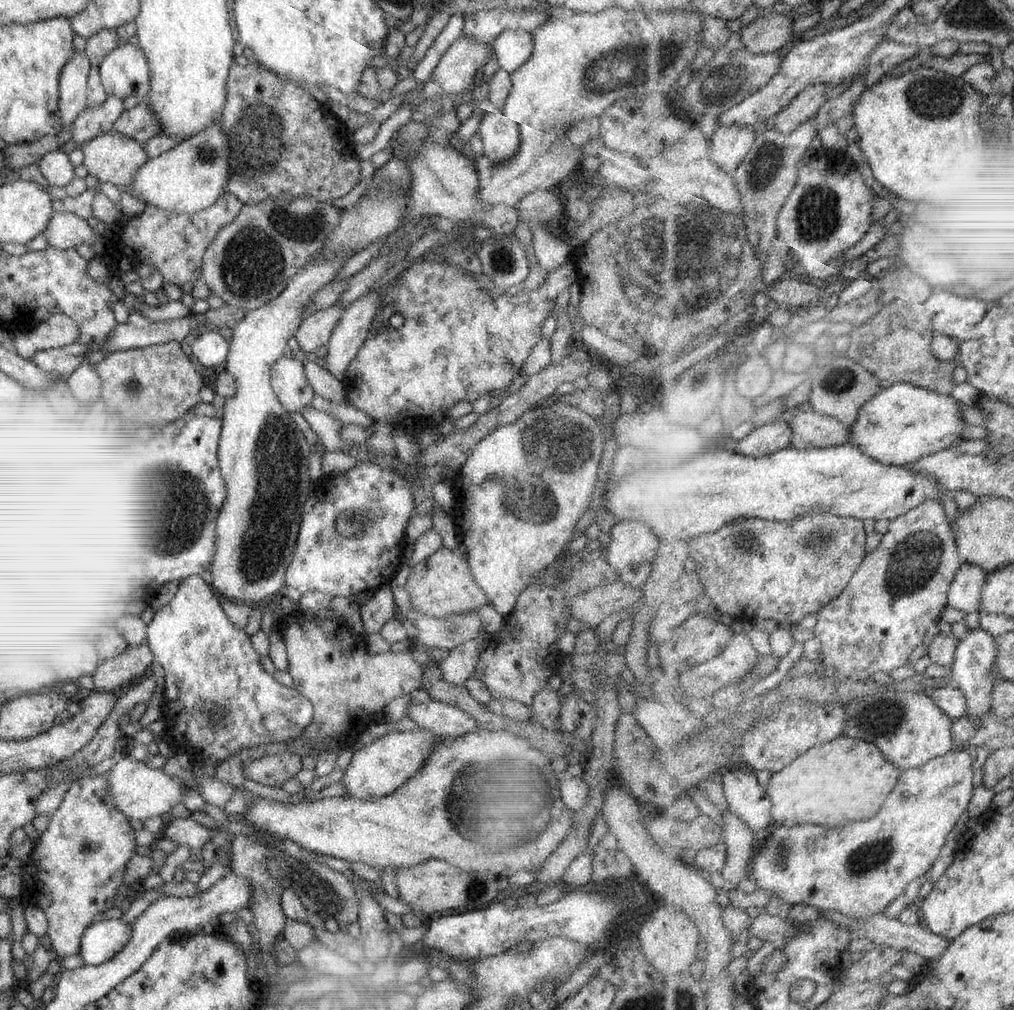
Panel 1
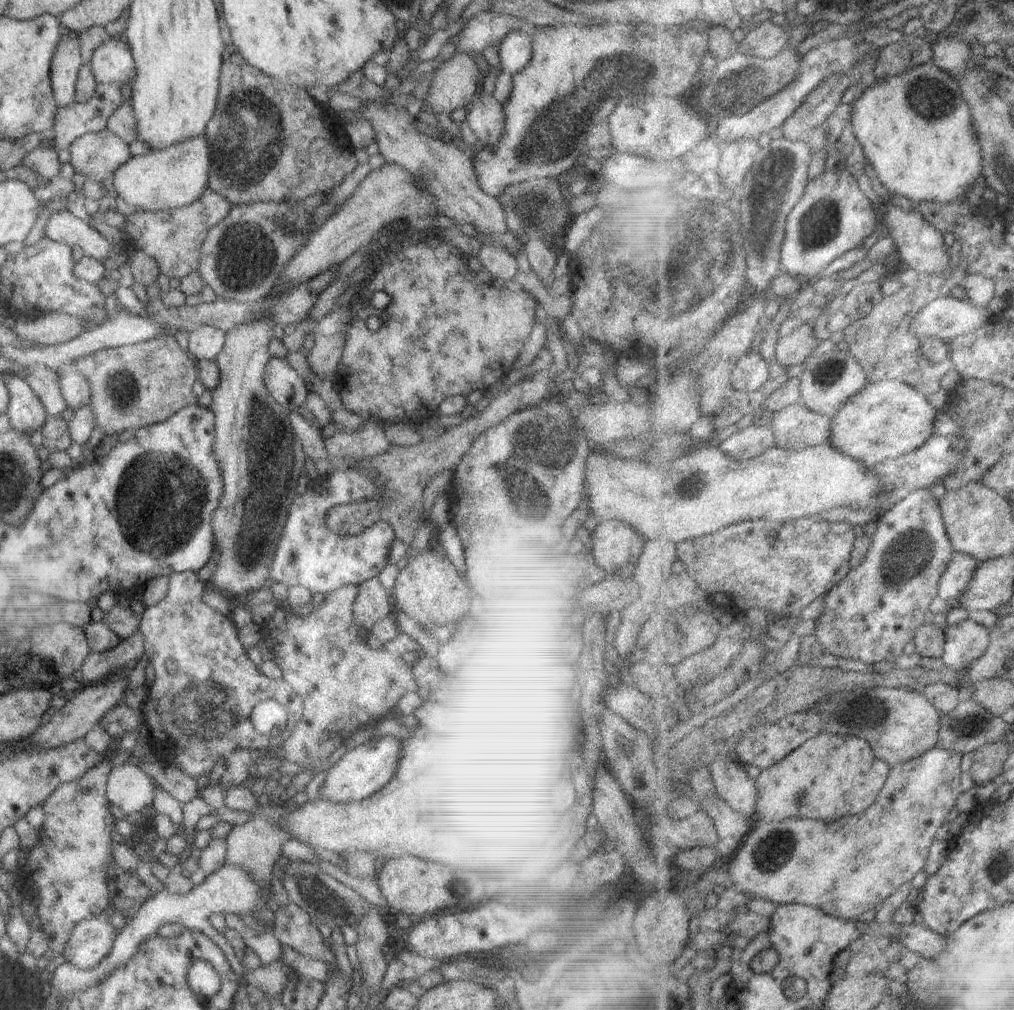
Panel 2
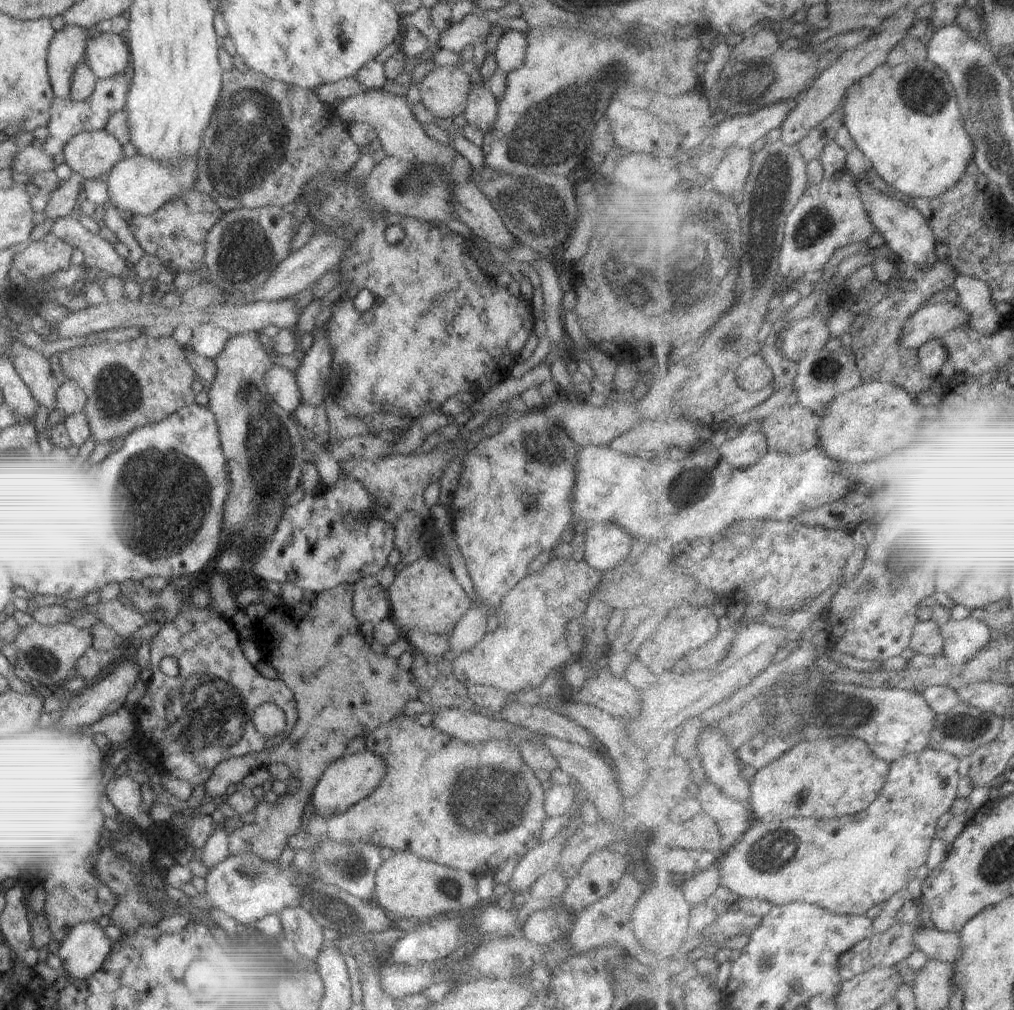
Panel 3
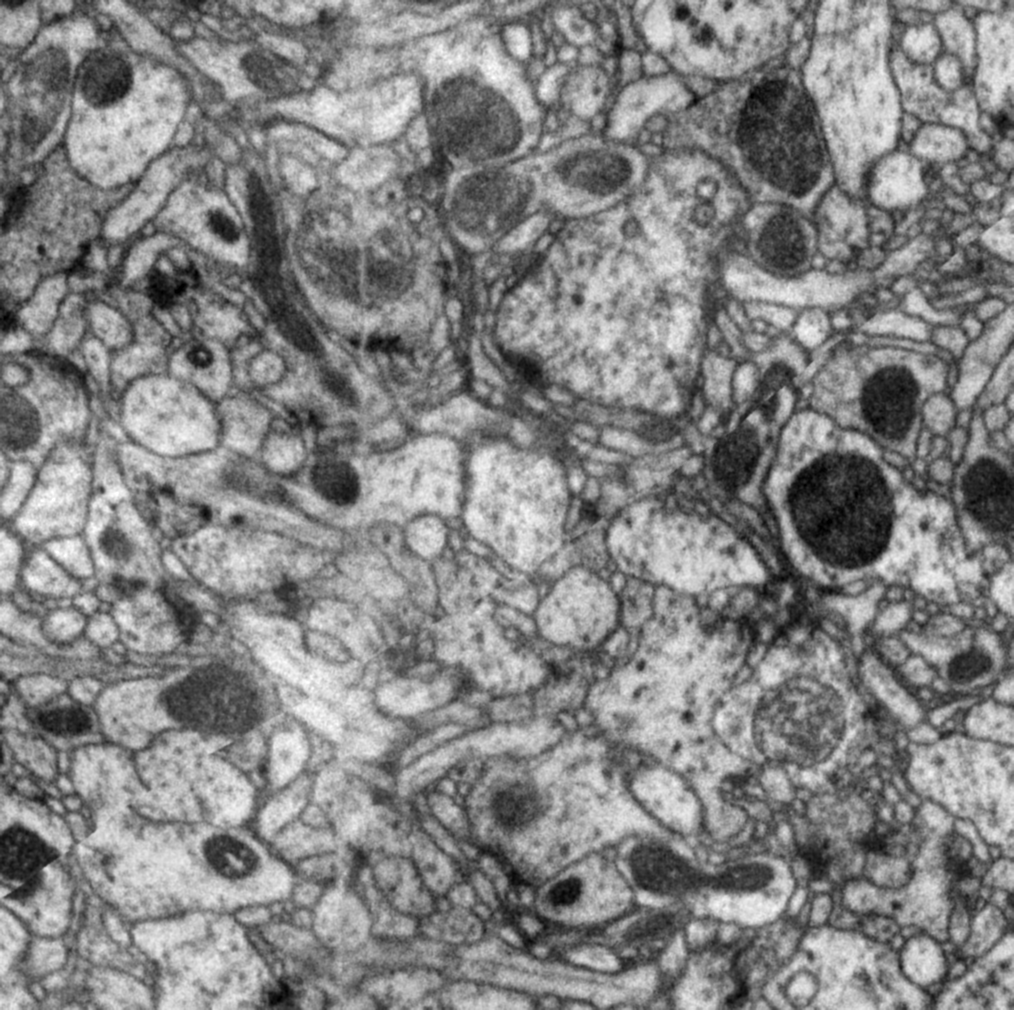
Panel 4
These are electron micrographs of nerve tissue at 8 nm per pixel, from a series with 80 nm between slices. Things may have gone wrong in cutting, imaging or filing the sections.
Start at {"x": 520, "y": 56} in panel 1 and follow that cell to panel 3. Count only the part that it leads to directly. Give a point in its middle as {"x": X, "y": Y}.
{"x": 509, "y": 52}

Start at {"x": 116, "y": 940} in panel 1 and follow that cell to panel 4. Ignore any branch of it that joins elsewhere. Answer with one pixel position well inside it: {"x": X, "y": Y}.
{"x": 923, "y": 961}

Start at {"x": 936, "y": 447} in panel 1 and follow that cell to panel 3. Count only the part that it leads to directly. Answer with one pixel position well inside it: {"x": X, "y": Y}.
{"x": 865, "y": 425}

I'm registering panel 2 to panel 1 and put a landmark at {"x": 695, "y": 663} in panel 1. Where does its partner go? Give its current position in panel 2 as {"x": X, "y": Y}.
{"x": 687, "y": 659}

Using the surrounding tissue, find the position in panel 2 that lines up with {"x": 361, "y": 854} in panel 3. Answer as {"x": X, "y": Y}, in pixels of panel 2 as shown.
{"x": 361, "y": 854}

